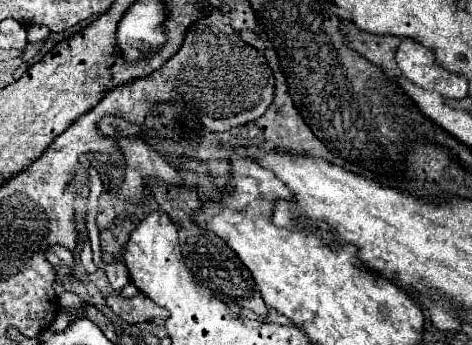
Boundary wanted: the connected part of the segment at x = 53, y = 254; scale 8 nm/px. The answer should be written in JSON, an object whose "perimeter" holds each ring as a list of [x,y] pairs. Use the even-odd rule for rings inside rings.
{"perimeter":[[[51,246],[47,248],[47,260],[53,264],[53,266],[65,266],[69,270],[75,268],[75,258],[73,258],[73,252],[63,248],[63,246]]]}

